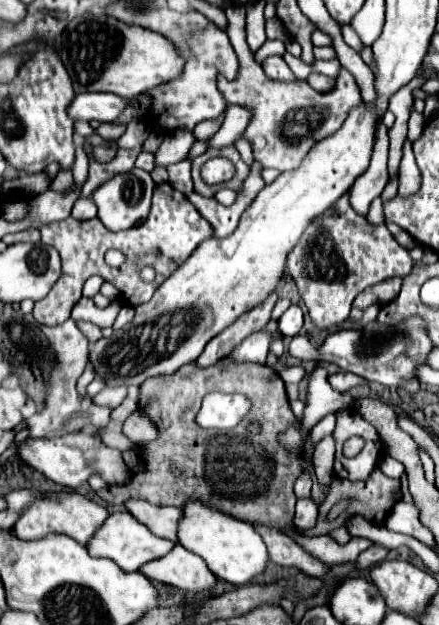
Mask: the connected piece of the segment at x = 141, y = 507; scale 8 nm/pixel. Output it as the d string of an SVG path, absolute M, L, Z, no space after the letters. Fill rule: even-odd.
M129 499L125 503L125 509L139 519L147 529L153 531L153 535L177 541L177 521L181 519L179 507L167 507L167 505L151 505L143 499Z

